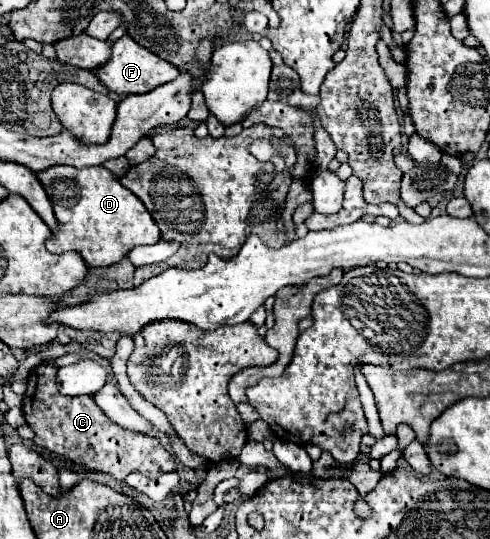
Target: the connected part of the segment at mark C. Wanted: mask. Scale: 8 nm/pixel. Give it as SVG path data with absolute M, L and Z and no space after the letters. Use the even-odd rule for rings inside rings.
M41 363L39 367L35 367L29 373L29 385L23 397L23 415L27 419L27 425L35 431L35 443L39 447L45 447L57 455L63 455L65 459L83 465L91 471L103 471L107 475L111 475L113 479L125 481L125 477L129 473L141 473L145 477L159 477L161 473L169 473L169 471L177 471L177 459L159 443L157 437L153 435L145 435L145 433L135 433L129 429L121 429L117 423L113 423L93 401L93 397L89 395L79 395L79 397L63 397L57 391L55 385L55 373L57 367L51 363Z

